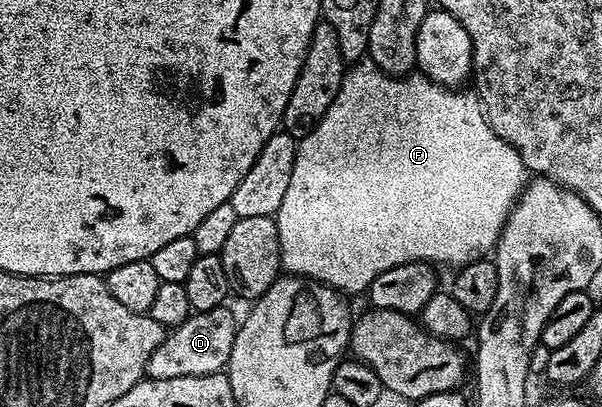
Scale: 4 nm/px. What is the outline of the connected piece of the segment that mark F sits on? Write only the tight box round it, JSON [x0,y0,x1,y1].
[275,60,530,296]

